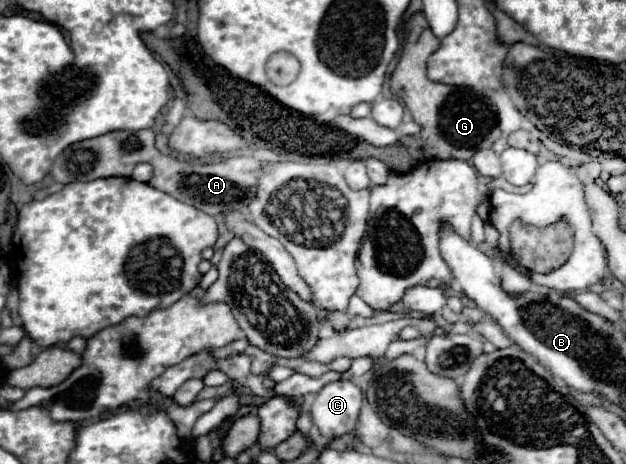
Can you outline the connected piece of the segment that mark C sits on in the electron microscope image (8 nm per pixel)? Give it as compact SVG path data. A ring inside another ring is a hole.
M332 381L324 385L310 409L314 425L324 437L352 433L362 407L362 391L352 381Z

